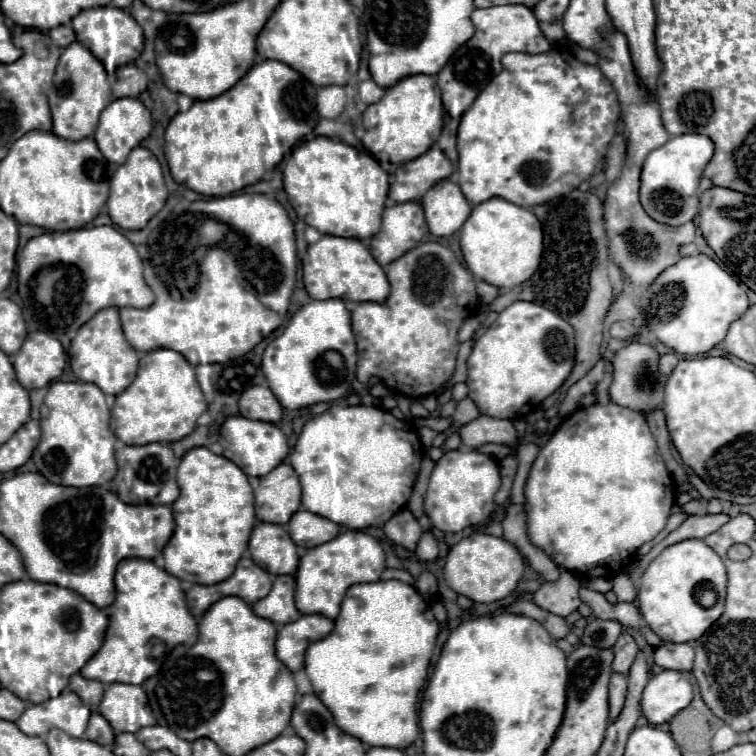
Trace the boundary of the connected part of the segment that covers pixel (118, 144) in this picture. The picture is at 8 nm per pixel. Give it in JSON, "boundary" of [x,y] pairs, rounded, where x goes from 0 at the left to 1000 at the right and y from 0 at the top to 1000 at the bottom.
{"boundary":[[[157,130],[149,132],[136,148],[134,148],[134,159],[131,167],[123,177],[123,183],[128,185],[128,193],[134,196],[136,206],[149,214],[149,217],[163,217],[171,206],[171,201],[176,196],[181,196],[200,175],[202,169],[202,159],[200,159],[200,148],[187,138],[187,132],[181,130]]]}

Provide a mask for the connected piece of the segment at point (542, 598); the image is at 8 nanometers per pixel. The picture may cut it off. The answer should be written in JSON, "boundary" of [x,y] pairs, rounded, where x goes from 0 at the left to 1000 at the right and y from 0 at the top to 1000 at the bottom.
{"boundary":[[[742,757],[742,765],[737,770],[718,770],[716,778],[705,786],[705,799],[713,804],[737,812],[737,815],[753,815],[761,810],[769,799],[766,794],[766,765],[758,757]]]}

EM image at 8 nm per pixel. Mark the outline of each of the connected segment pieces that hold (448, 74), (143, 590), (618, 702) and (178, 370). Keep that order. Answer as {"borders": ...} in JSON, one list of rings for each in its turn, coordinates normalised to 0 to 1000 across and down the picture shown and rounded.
{"borders":[[[[668,5],[668,8],[649,8],[642,13],[626,13],[623,29],[628,34],[628,45],[618,53],[589,85],[589,90],[578,98],[578,111],[586,122],[589,146],[599,159],[607,159],[615,143],[626,138],[631,122],[663,95],[663,74],[671,69],[694,69],[694,71],[718,71],[729,66],[729,58],[718,48],[705,13],[692,5]]],[[[160,741],[152,759],[152,778],[155,791],[147,802],[139,804],[139,812],[144,815],[139,849],[134,860],[107,884],[107,894],[131,899],[136,905],[189,905],[202,894],[197,892],[197,865],[202,854],[197,849],[208,844],[224,854],[255,852],[261,847],[261,823],[247,807],[237,767],[213,754],[200,741]]],[[[811,892],[806,902],[806,955],[816,952],[829,921],[829,897],[824,892]]],[[[202,463],[184,476],[176,508],[155,521],[147,542],[147,569],[173,590],[200,585],[234,585],[255,571],[261,553],[274,542],[271,524],[261,508],[258,487],[231,463]]]]}

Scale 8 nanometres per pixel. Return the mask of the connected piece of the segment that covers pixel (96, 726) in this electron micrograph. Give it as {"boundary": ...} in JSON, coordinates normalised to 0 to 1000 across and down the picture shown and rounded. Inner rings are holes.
{"boundary":[[[123,942],[120,950],[118,950],[118,960],[115,960],[110,976],[123,979],[123,981],[128,981],[134,987],[147,987],[149,979],[152,979],[152,968],[149,968],[147,958],[134,944]]]}

